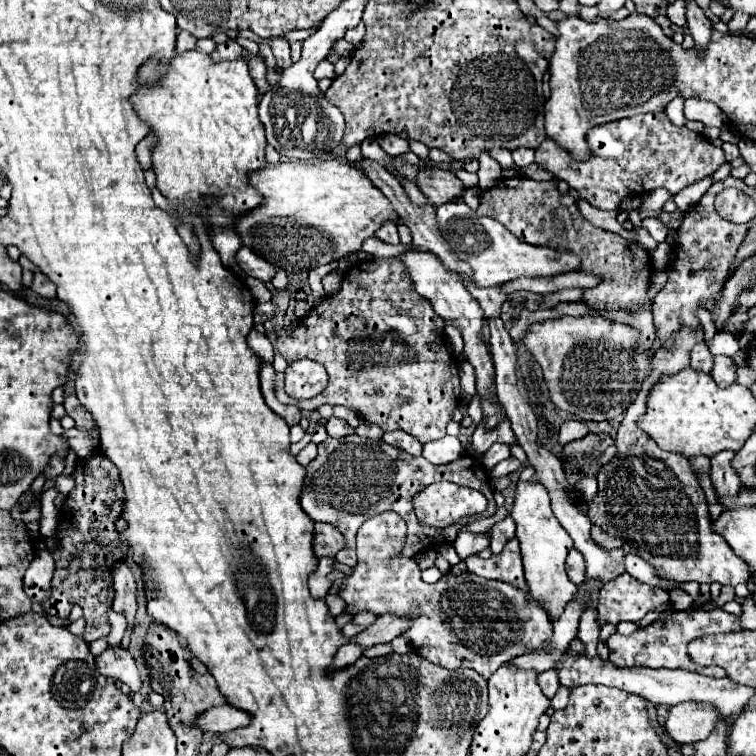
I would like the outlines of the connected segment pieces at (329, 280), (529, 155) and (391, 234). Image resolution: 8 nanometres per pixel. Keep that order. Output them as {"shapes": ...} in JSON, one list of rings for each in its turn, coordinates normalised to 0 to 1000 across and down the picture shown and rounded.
{"shapes":[[[[435,361],[433,366],[427,366],[427,380],[430,380],[430,388],[446,388],[446,382],[451,380],[451,364]]],[[[689,194],[689,197],[679,197],[676,200],[676,205],[679,205],[679,213],[681,213],[681,218],[684,221],[697,221],[697,218],[702,218],[708,210],[708,202],[705,202],[705,197],[697,197],[697,194]]],[[[509,295],[509,298],[496,308],[496,313],[499,313],[501,319],[509,319],[509,321],[520,321],[520,324],[525,324],[525,321],[528,321],[525,298],[522,298],[522,295]]]]}

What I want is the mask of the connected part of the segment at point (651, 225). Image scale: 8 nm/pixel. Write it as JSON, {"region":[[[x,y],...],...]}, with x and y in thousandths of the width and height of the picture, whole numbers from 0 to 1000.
{"region":[[[851,290],[851,300],[861,308],[861,313],[869,319],[869,321],[874,321],[874,319],[880,319],[880,313],[882,313],[882,298],[877,298],[872,290]]]}

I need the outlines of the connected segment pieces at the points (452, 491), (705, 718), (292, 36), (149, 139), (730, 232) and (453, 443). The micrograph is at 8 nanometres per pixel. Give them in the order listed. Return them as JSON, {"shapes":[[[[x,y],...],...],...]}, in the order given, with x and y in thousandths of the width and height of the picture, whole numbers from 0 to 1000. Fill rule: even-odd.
{"shapes":[[[[591,636],[567,642],[546,660],[546,665],[554,689],[578,700],[589,700],[610,684],[631,681],[644,671],[644,660],[634,649]]],[[[898,930],[888,935],[882,948],[882,970],[896,983],[922,983],[938,975],[938,967],[943,967],[943,959],[948,959],[948,951],[954,946],[943,933],[933,930]]],[[[419,30],[419,33],[409,40],[389,40],[380,42],[373,46],[373,49],[380,53],[384,58],[392,54],[401,54],[403,53],[409,46],[414,45],[417,41],[419,41],[425,36],[425,30]]],[[[194,179],[184,192],[181,192],[181,210],[187,216],[189,224],[197,224],[200,221],[200,213],[197,213],[197,202],[202,200],[202,179]]],[[[962,234],[954,242],[943,242],[943,247],[927,261],[927,266],[914,279],[909,279],[903,290],[903,298],[898,303],[898,321],[893,329],[893,343],[885,356],[885,372],[869,388],[866,401],[864,401],[866,435],[869,435],[874,454],[880,454],[901,433],[925,433],[925,422],[919,419],[919,409],[925,406],[925,398],[948,393],[948,388],[954,385],[964,364],[964,351],[970,348],[972,335],[993,300],[993,295],[988,298],[964,295],[956,287],[951,287],[948,279],[943,276],[946,258],[967,245],[970,245],[970,234]]],[[[589,575],[586,581],[567,583],[560,589],[560,604],[573,615],[589,615],[602,610],[604,604],[612,604],[612,591],[604,578]]]]}

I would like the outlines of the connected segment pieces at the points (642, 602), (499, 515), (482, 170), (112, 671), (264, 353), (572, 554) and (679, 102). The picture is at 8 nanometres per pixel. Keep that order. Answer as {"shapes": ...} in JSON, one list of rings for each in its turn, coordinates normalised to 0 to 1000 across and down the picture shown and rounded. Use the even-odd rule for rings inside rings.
{"shapes":[[[[824,758],[821,763],[806,769],[792,784],[792,827],[843,821],[882,795],[885,784],[880,779],[853,774],[832,758]]],[[[663,671],[663,673],[657,673],[657,679],[651,681],[643,688],[635,688],[635,685],[623,689],[619,694],[610,698],[607,704],[624,704],[624,705],[642,705],[644,704],[655,692],[663,689],[663,687],[668,687],[671,684],[671,676],[668,676],[668,671]]],[[[640,200],[642,204],[634,208],[634,224],[631,231],[634,234],[634,242],[642,245],[634,245],[638,253],[655,247],[663,237],[667,237],[664,231],[664,222],[660,220],[646,201]],[[642,234],[642,237],[636,235]]],[[[160,856],[142,858],[126,874],[128,874],[128,885],[139,896],[165,903],[176,917],[181,917],[187,911],[187,896],[184,896],[179,872],[173,869],[171,861],[160,858]]],[[[337,435],[329,440],[329,446],[327,446],[327,454],[329,454],[329,459],[351,478],[351,480],[361,480],[361,472],[364,472],[364,467],[361,467],[361,456],[358,456],[358,451],[353,448],[353,443],[345,443],[345,440],[340,440]]],[[[763,726],[753,729],[753,737],[750,737],[750,761],[753,761],[753,766],[761,774],[774,769],[774,742],[771,742],[771,737],[769,737],[769,731]]],[[[893,128],[880,144],[880,149],[882,149],[882,155],[888,157],[890,165],[906,165],[909,163],[909,157],[903,152],[903,134],[906,134],[903,128]]]]}

